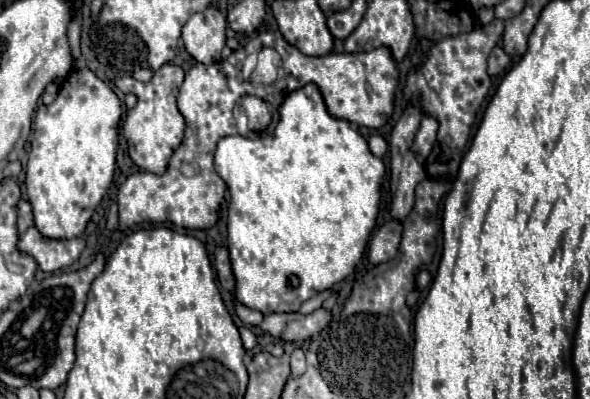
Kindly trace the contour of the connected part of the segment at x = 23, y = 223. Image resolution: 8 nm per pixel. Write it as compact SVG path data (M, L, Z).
M21 199L17 207L19 207L17 227L19 227L19 233L23 233L25 229L29 229L29 227L33 225L33 213L31 213L31 205L29 205L25 199Z

